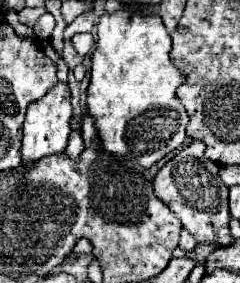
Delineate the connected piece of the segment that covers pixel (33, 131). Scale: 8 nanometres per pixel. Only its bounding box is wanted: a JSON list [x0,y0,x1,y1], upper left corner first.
[22,83,72,161]

